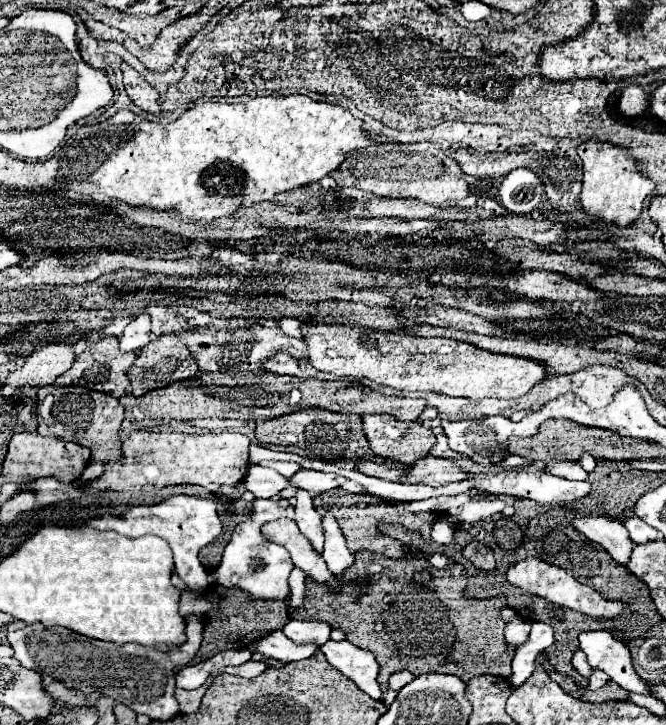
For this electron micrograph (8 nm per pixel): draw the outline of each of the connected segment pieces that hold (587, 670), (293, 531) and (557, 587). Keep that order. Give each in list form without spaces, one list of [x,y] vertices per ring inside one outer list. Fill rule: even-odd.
[[[576,650],[576,652],[574,652],[574,656],[572,656],[572,666],[574,666],[584,678],[588,678],[588,676],[592,674],[592,668],[590,668],[590,664],[586,662],[586,654],[584,654],[582,650]]]
[[[282,518],[282,520],[268,522],[268,524],[262,526],[262,534],[270,542],[276,542],[276,544],[284,546],[290,552],[294,566],[304,570],[308,578],[312,578],[318,584],[328,586],[334,592],[340,592],[340,580],[336,576],[332,576],[332,572],[326,568],[326,562],[324,562],[322,554],[318,554],[312,548],[312,544],[298,530],[294,520]]]
[[[534,556],[524,558],[522,562],[514,564],[508,570],[506,578],[508,578],[508,582],[512,586],[518,586],[518,588],[522,588],[522,590],[526,590],[526,592],[530,592],[534,596],[540,596],[540,598],[544,598],[548,602],[554,602],[554,604],[560,604],[560,606],[566,606],[566,608],[580,610],[580,612],[590,614],[594,618],[614,618],[614,616],[628,610],[628,606],[624,606],[622,602],[612,602],[612,600],[602,598],[598,592],[594,592],[586,584],[580,584],[578,580],[574,580],[566,570],[556,568],[556,566],[548,564],[548,562],[542,562],[542,560],[534,558]]]

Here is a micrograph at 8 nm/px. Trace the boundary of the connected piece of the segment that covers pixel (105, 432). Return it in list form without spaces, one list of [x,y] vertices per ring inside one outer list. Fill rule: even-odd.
[[[46,386],[38,390],[38,434],[56,436],[62,440],[72,440],[90,448],[94,462],[116,462],[122,454],[120,424],[124,420],[124,408],[120,402],[102,392],[88,390],[84,386]]]

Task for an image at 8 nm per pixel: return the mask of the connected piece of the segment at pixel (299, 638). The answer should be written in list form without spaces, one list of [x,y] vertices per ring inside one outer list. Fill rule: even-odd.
[[[290,620],[284,626],[284,634],[294,640],[294,642],[318,642],[324,644],[326,640],[330,640],[330,628],[326,626],[326,622],[318,622],[318,620]]]

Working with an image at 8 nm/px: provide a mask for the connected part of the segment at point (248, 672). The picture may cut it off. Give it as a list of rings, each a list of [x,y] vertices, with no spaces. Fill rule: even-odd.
[[[248,660],[248,662],[240,664],[240,666],[228,666],[228,672],[230,674],[238,674],[242,678],[256,678],[264,670],[266,670],[266,666],[262,662],[254,662],[254,660]]]

